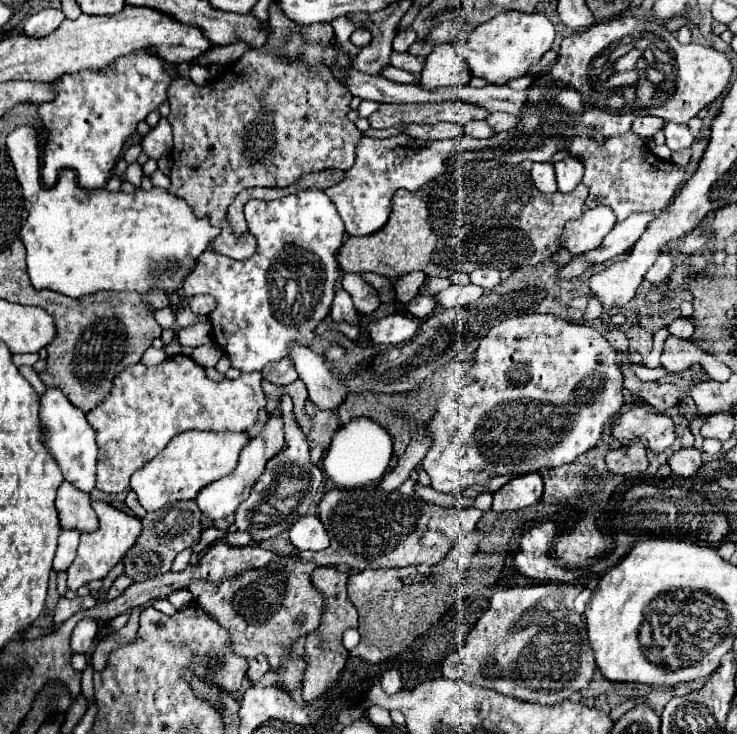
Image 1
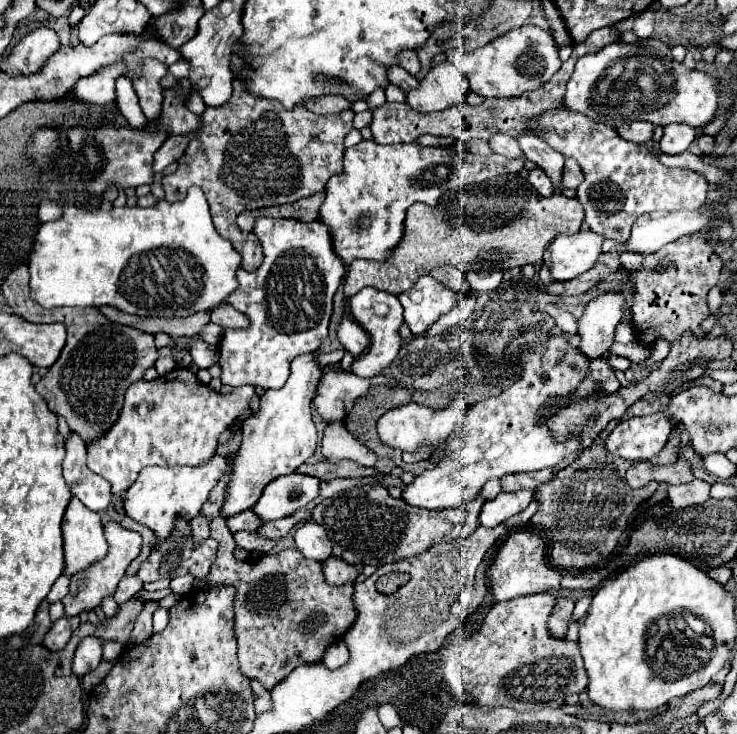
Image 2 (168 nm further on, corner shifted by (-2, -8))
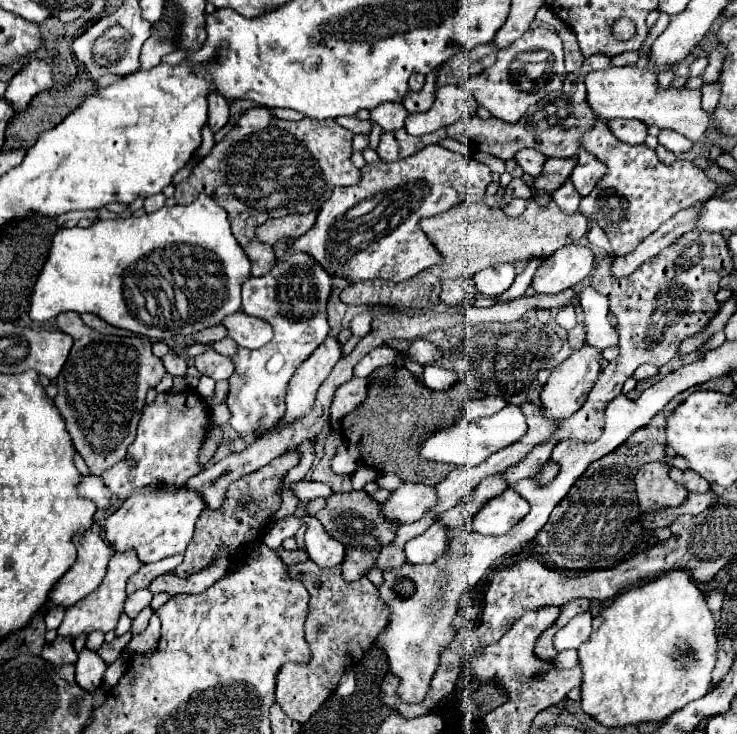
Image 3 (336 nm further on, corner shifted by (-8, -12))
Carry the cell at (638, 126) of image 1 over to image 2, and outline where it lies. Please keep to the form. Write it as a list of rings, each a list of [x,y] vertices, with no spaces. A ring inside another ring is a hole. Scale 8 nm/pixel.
[[[636,120],[632,124],[622,124],[616,128],[618,136],[636,144],[646,144],[652,140],[652,132],[654,132],[654,124],[644,122],[644,120]]]

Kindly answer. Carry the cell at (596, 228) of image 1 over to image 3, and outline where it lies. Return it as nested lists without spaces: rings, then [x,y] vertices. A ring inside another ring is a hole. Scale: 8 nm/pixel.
[[[568,244],[548,256],[534,274],[532,286],[542,294],[556,294],[582,282],[594,268],[596,254],[588,246]]]

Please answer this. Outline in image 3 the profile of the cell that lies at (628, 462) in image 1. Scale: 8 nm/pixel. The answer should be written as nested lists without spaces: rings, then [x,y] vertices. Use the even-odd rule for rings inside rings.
[[[650,462],[636,472],[636,494],[644,512],[656,512],[664,506],[680,506],[686,500],[688,490],[668,476],[666,464]]]

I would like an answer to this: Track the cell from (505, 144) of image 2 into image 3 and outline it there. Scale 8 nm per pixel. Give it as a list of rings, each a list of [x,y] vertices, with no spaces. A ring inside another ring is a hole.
[[[524,148],[524,150],[516,152],[514,160],[524,168],[526,174],[530,174],[530,176],[536,178],[540,174],[540,170],[542,170],[542,164],[544,164],[546,156],[540,154],[540,152],[536,152],[536,150],[532,150],[532,148]]]

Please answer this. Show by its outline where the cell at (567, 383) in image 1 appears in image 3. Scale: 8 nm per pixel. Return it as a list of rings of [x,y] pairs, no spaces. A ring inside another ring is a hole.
[[[402,484],[392,492],[390,500],[384,502],[384,516],[410,524],[420,520],[428,508],[436,506],[436,486],[428,484]]]

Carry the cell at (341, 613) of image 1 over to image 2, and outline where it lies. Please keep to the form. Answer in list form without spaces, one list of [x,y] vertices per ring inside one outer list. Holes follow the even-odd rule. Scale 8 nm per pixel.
[[[328,558],[324,562],[324,576],[328,584],[346,584],[346,582],[354,582],[356,576],[362,572],[362,566],[354,566],[354,564],[346,564],[342,558]]]

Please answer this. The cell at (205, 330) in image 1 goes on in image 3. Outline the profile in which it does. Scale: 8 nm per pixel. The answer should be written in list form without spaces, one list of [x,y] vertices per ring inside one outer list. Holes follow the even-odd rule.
[[[208,348],[206,352],[202,352],[200,356],[196,356],[196,362],[194,366],[204,374],[204,376],[210,376],[210,378],[230,378],[230,374],[234,372],[234,366],[232,366],[232,360],[218,354],[214,348]]]

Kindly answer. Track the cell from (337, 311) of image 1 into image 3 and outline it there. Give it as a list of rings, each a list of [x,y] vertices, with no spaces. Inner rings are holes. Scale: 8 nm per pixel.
[[[378,346],[370,350],[356,366],[354,366],[354,376],[370,376],[376,368],[392,364],[396,360],[398,352],[390,346]]]

